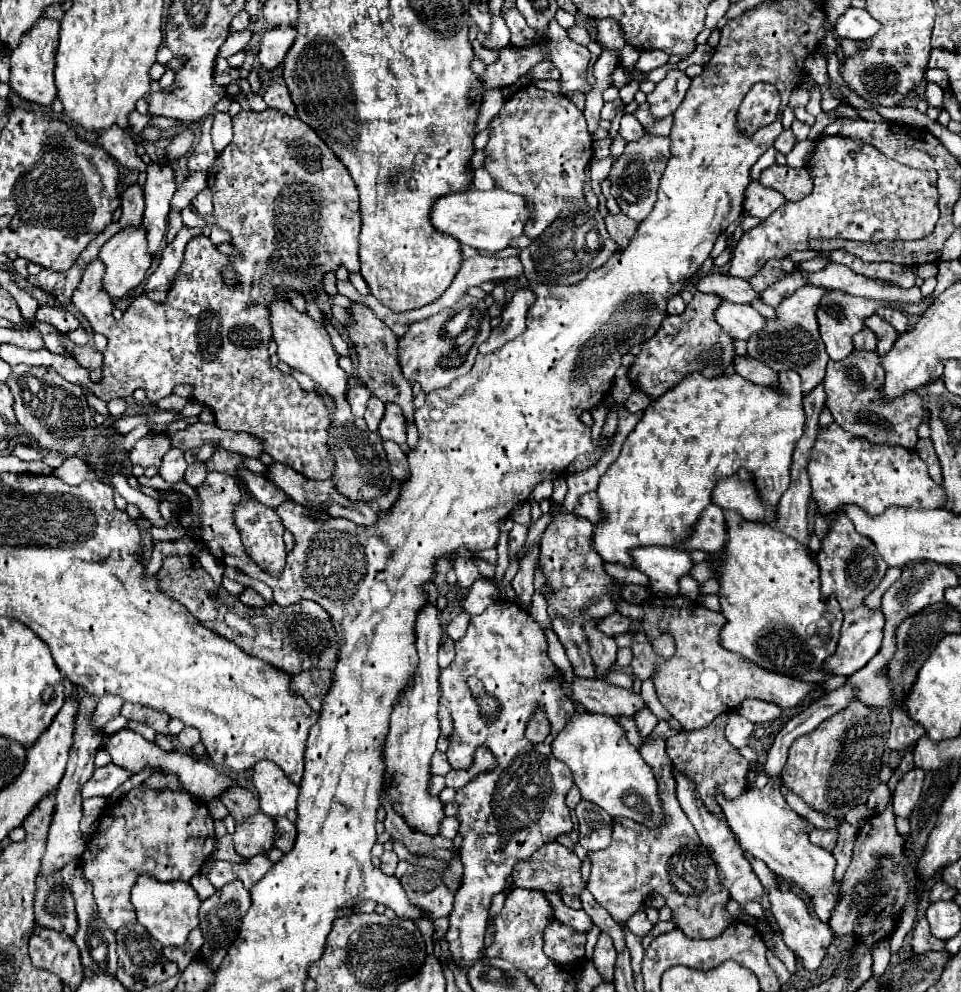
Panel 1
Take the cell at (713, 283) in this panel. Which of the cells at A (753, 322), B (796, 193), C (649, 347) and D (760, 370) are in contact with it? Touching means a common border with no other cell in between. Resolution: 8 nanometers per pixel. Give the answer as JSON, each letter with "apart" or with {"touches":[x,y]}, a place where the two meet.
{"A":{"touches":[735,302]},"B":"apart","C":{"touches":[710,293]},"D":"apart"}

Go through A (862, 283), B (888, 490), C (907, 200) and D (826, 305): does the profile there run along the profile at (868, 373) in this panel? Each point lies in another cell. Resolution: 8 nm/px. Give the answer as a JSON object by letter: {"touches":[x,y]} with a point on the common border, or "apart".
{"A":"apart","B":{"touches":[869,440]},"C":"apart","D":{"touches":[843,358]}}

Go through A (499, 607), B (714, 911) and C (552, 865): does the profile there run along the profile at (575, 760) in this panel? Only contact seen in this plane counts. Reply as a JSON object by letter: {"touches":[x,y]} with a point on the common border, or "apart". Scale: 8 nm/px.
{"A":{"touches":[555,756]},"B":{"touches":[658,796]},"C":"apart"}

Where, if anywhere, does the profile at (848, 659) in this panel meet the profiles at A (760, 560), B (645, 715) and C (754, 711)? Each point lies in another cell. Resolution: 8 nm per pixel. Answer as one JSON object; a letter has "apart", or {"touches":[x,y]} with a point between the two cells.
{"A":{"touches":[837,642]},"B":"apart","C":"apart"}

